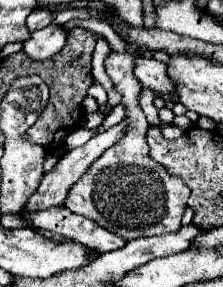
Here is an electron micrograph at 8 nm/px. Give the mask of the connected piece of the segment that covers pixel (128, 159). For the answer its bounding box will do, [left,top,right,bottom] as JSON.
[65,42,189,240]

